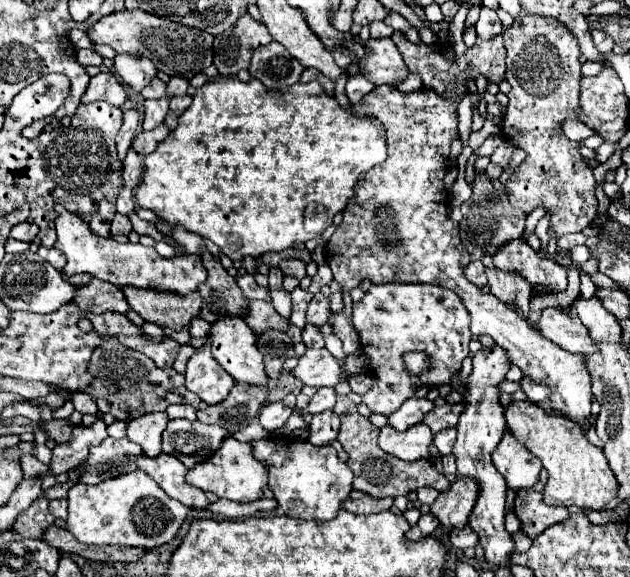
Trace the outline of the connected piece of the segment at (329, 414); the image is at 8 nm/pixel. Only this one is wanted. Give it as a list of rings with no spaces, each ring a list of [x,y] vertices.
[[[322,411],[322,413],[314,415],[308,431],[310,431],[308,441],[312,445],[316,445],[316,447],[328,445],[330,441],[334,441],[338,437],[340,419],[338,419],[338,415],[334,411]]]

